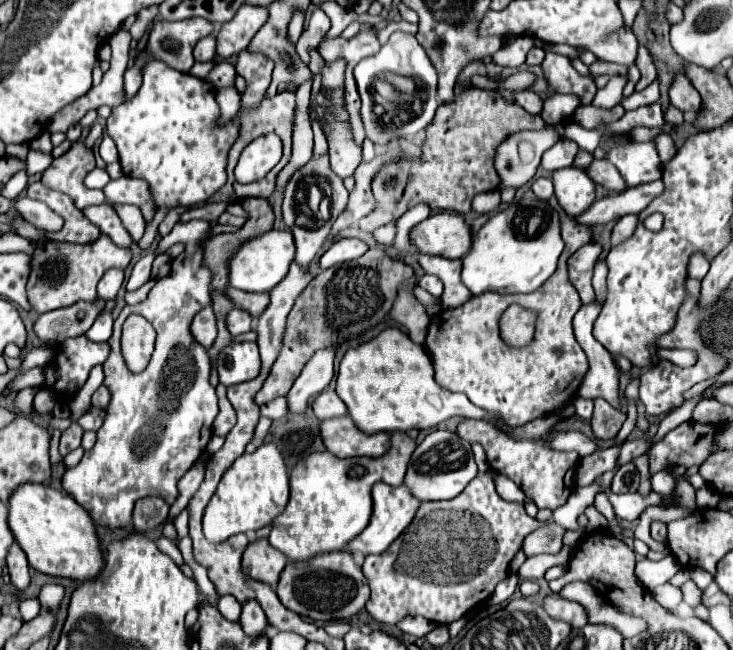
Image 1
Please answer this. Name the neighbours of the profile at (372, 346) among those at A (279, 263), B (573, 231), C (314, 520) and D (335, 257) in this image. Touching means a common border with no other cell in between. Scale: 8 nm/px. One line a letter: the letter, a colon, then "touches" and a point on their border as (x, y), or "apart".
A: apart
B: touches (459, 392)
C: touches (398, 430)
D: apart

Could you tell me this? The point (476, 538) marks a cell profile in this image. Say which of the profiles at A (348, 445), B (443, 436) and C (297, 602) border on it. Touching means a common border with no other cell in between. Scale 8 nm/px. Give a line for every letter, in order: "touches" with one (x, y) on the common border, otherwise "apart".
A: apart
B: touches (453, 496)
C: touches (367, 583)

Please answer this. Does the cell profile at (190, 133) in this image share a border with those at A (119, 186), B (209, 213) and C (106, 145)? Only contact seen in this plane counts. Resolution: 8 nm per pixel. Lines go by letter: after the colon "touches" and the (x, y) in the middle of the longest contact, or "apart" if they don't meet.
A: touches (147, 183)
B: touches (198, 205)
C: touches (114, 144)

